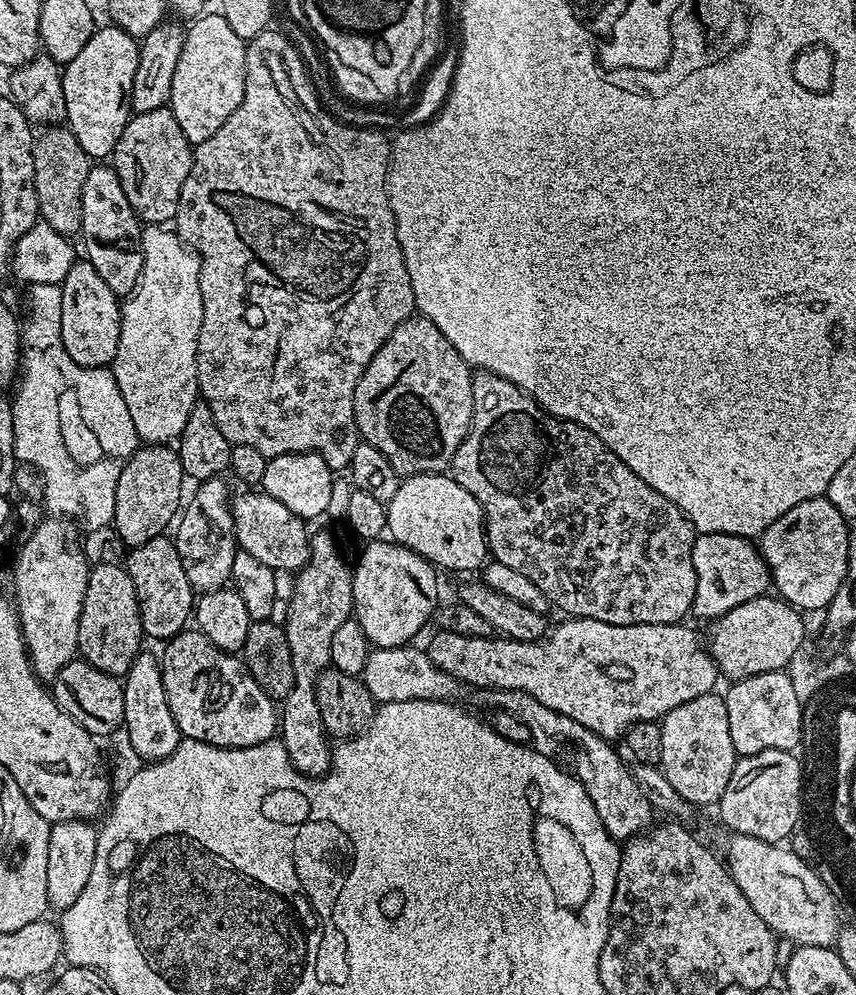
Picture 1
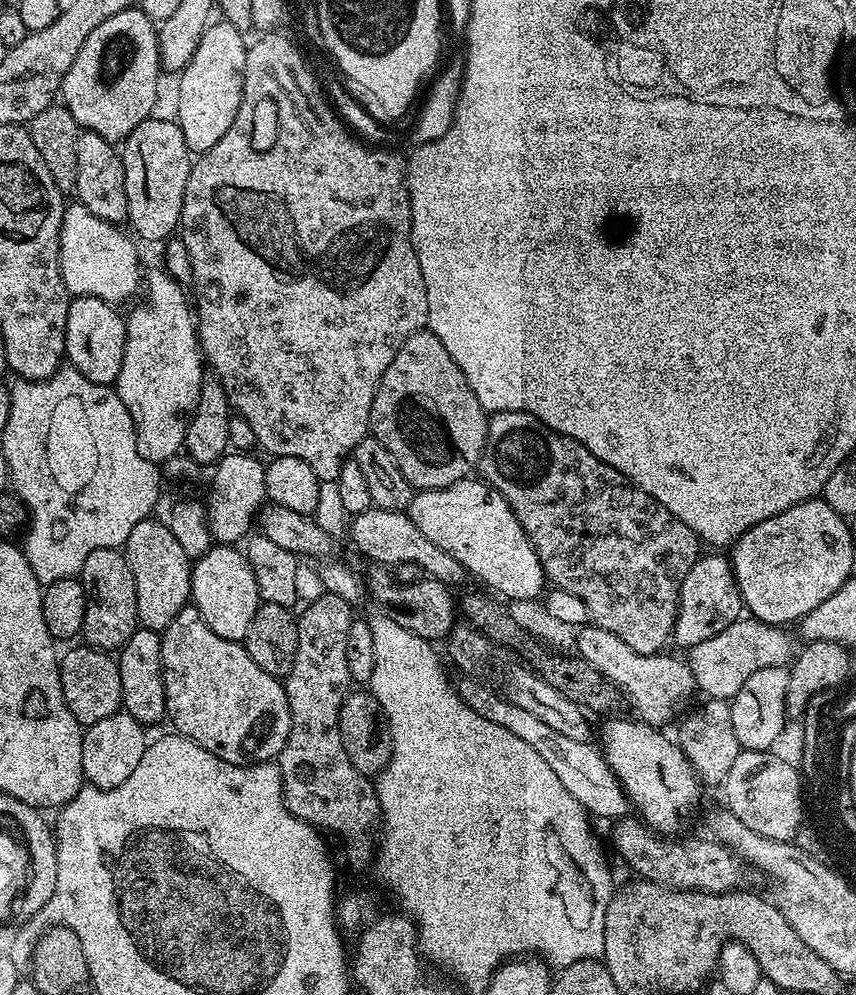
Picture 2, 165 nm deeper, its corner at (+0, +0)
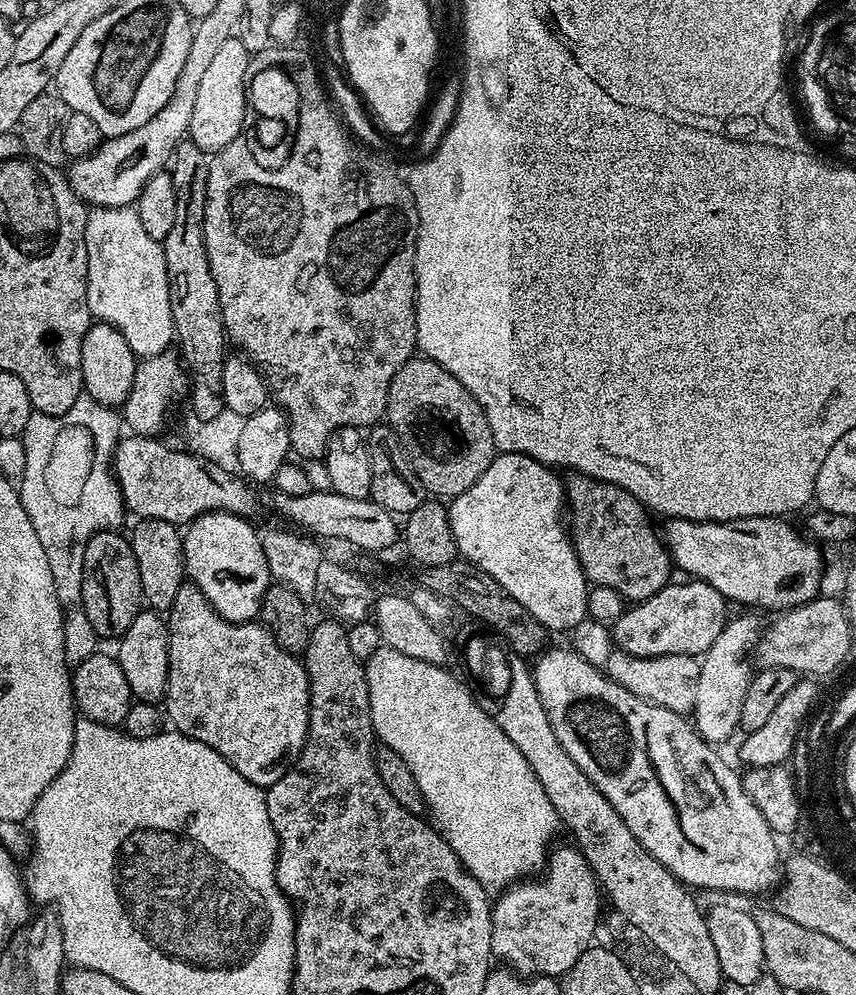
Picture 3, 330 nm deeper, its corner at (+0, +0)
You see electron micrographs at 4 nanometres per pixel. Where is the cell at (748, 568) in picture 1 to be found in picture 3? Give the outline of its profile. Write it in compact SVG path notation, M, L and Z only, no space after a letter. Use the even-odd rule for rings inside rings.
M691 578L685 584L669 582L658 594L625 607L624 613L611 625L616 645L629 656L648 659L660 655L682 654L703 657L708 647L722 634L730 619L729 601L714 586Z

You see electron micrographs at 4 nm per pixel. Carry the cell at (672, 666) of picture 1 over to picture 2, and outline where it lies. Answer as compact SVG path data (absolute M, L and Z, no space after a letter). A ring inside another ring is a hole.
M741 618L730 626L726 626L726 630L722 630L722 634L714 634L714 638L706 638L706 642L698 642L698 646L694 646L686 656L688 666L693 672L695 687L700 692L704 691L705 697L731 701L732 696L738 694L738 690L742 690L742 686L746 683L746 678L750 678L750 674L754 674L757 670L787 665L793 659L792 640L784 632L787 631L780 626L763 624L755 618Z

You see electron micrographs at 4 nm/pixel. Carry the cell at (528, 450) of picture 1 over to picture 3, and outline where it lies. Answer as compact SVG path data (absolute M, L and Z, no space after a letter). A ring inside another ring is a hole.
M579 474L569 477L566 500L570 505L570 535L585 578L592 584L618 590L628 602L639 602L658 594L658 590L673 579L674 565L657 529L656 532L652 529L649 509L640 504L634 494L616 484Z

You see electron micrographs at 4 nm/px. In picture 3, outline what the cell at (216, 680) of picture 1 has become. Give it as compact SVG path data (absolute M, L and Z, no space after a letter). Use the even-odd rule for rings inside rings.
M185 582L166 613L168 626L168 689L164 691L163 711L172 719L171 727L183 736L206 742L218 750L242 778L267 790L288 773L288 767L308 737L308 675L299 655L286 651L260 622L231 624L210 606L198 586Z

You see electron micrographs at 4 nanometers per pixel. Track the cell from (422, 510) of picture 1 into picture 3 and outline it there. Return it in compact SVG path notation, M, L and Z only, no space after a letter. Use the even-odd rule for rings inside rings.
M501 452L492 459L474 486L451 497L447 509L457 553L494 578L494 582L520 602L549 633L567 633L588 616L590 582L584 576L566 527L565 481L552 472L555 471L549 465L521 452Z

